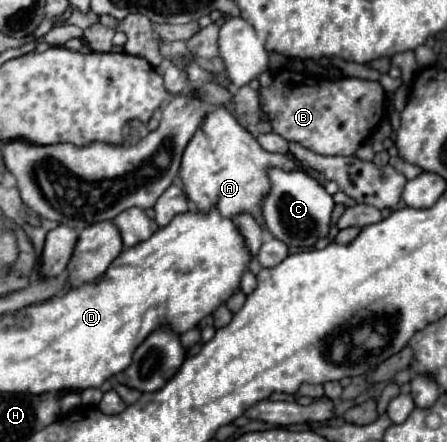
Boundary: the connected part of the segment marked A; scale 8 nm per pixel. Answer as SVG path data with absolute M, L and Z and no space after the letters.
M218 106L206 116L206 122L188 142L182 156L180 178L188 200L200 212L206 214L216 208L226 218L234 218L238 212L250 212L264 228L262 200L270 194L270 168L282 168L286 172L302 170L290 154L266 152L224 106Z

